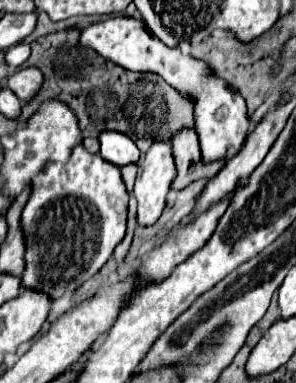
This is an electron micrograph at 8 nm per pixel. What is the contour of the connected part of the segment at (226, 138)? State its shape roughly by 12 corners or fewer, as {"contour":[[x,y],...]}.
{"contour":[[108,18],[80,42],[154,72],[194,102],[204,162],[242,148],[246,102],[206,62],[142,20]]}

